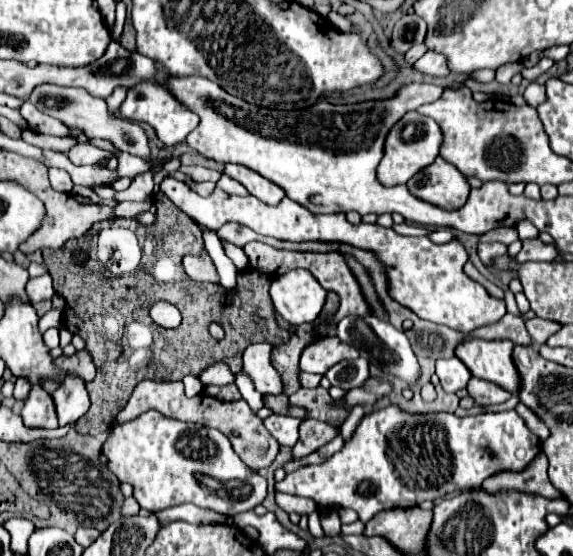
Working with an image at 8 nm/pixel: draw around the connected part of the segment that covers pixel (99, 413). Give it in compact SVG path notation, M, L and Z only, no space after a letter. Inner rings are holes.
M157 193L157 221L153 229L159 235L159 249L141 259L141 267L129 275L127 287L121 287L125 279L115 279L115 275L109 275L109 271L97 263L97 253L93 249L97 239L95 235L71 239L59 251L43 251L47 271L53 277L53 289L65 299L65 329L75 331L85 339L85 351L91 353L97 367L95 379L85 383L91 397L91 409L75 423L75 431L81 435L105 435L117 413L125 407L133 387L143 379L179 381L185 375L199 377L209 365L219 361L227 363L233 373L239 373L245 347L259 339L267 341L267 335L273 335L275 331L273 327L279 327L269 297L269 275L255 269L241 271L237 273L235 289L227 291L217 283L195 283L183 273L181 257L199 255L205 249L201 229L185 213L177 211L177 207L173 207L173 203L169 203L161 193ZM227 295L233 295L231 305L223 303L223 297ZM155 299L165 299L181 311L183 321L177 329L163 329L151 321L149 307ZM127 321L139 321L153 331L153 343L149 349L125 347L123 331ZM211 321L223 325L225 337L221 341L209 335L207 325Z

